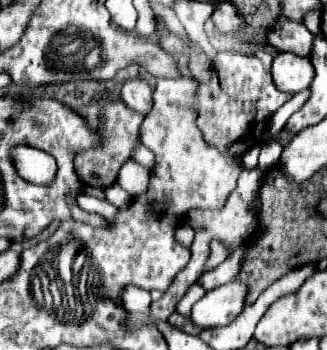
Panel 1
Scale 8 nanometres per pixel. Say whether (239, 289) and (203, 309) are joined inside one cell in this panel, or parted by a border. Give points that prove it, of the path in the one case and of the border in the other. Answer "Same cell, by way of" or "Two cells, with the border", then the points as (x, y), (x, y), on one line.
Same cell, by way of (221, 295)

